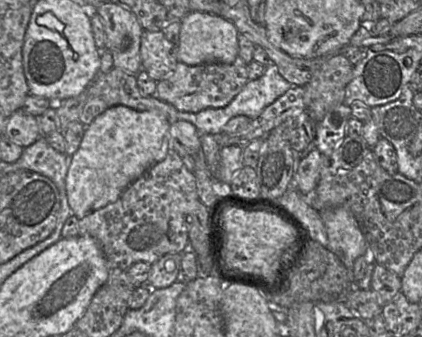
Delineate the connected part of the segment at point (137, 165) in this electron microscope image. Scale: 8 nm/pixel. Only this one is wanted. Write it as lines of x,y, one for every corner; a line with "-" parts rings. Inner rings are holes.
124,105
113,106
98,115
87,127
78,150
69,157
65,179
68,204
73,215
82,219
86,215
115,202
123,191
154,164
162,161
170,149
171,121
164,115
150,111
137,111

